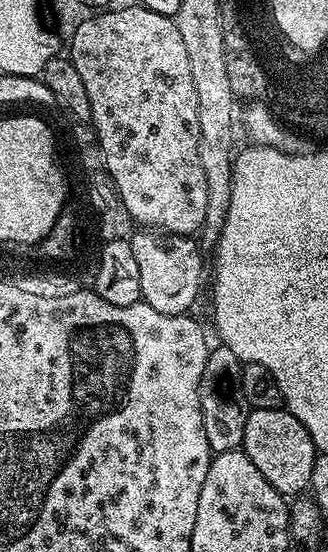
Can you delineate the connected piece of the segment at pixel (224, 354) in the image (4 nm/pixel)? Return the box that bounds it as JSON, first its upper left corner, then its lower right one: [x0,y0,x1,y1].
[199,345,249,452]

